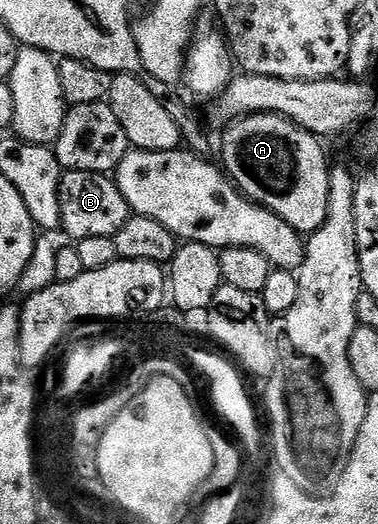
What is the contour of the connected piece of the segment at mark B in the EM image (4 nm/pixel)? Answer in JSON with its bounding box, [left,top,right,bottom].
[59,170,132,243]

